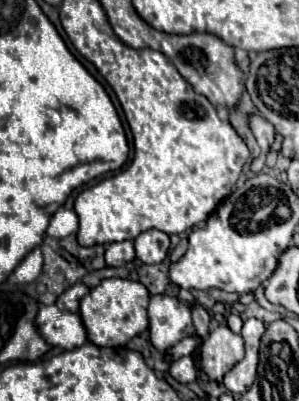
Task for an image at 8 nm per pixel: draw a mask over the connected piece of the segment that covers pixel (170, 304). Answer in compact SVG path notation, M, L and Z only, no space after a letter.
M152 296L148 306L150 340L160 352L168 352L176 342L196 334L190 308L172 296Z

